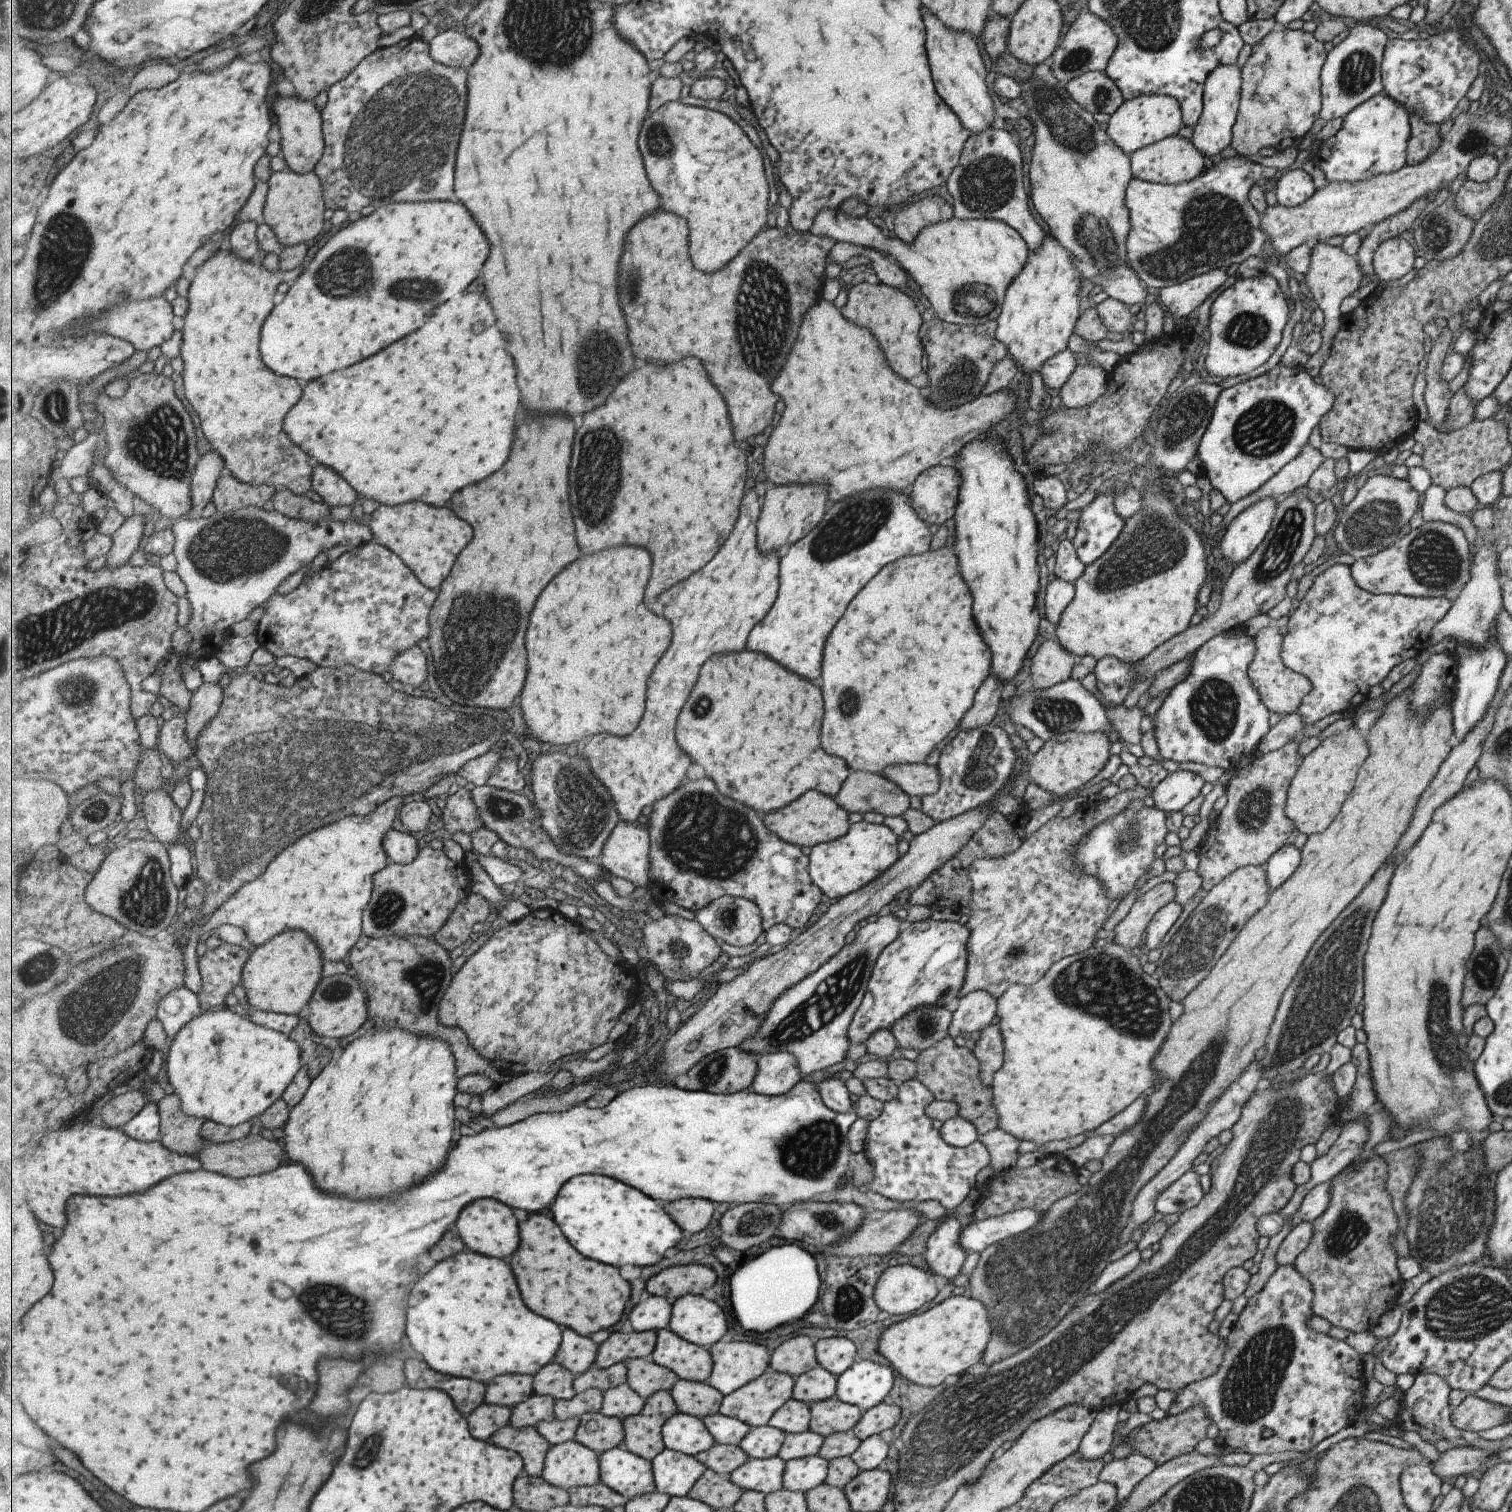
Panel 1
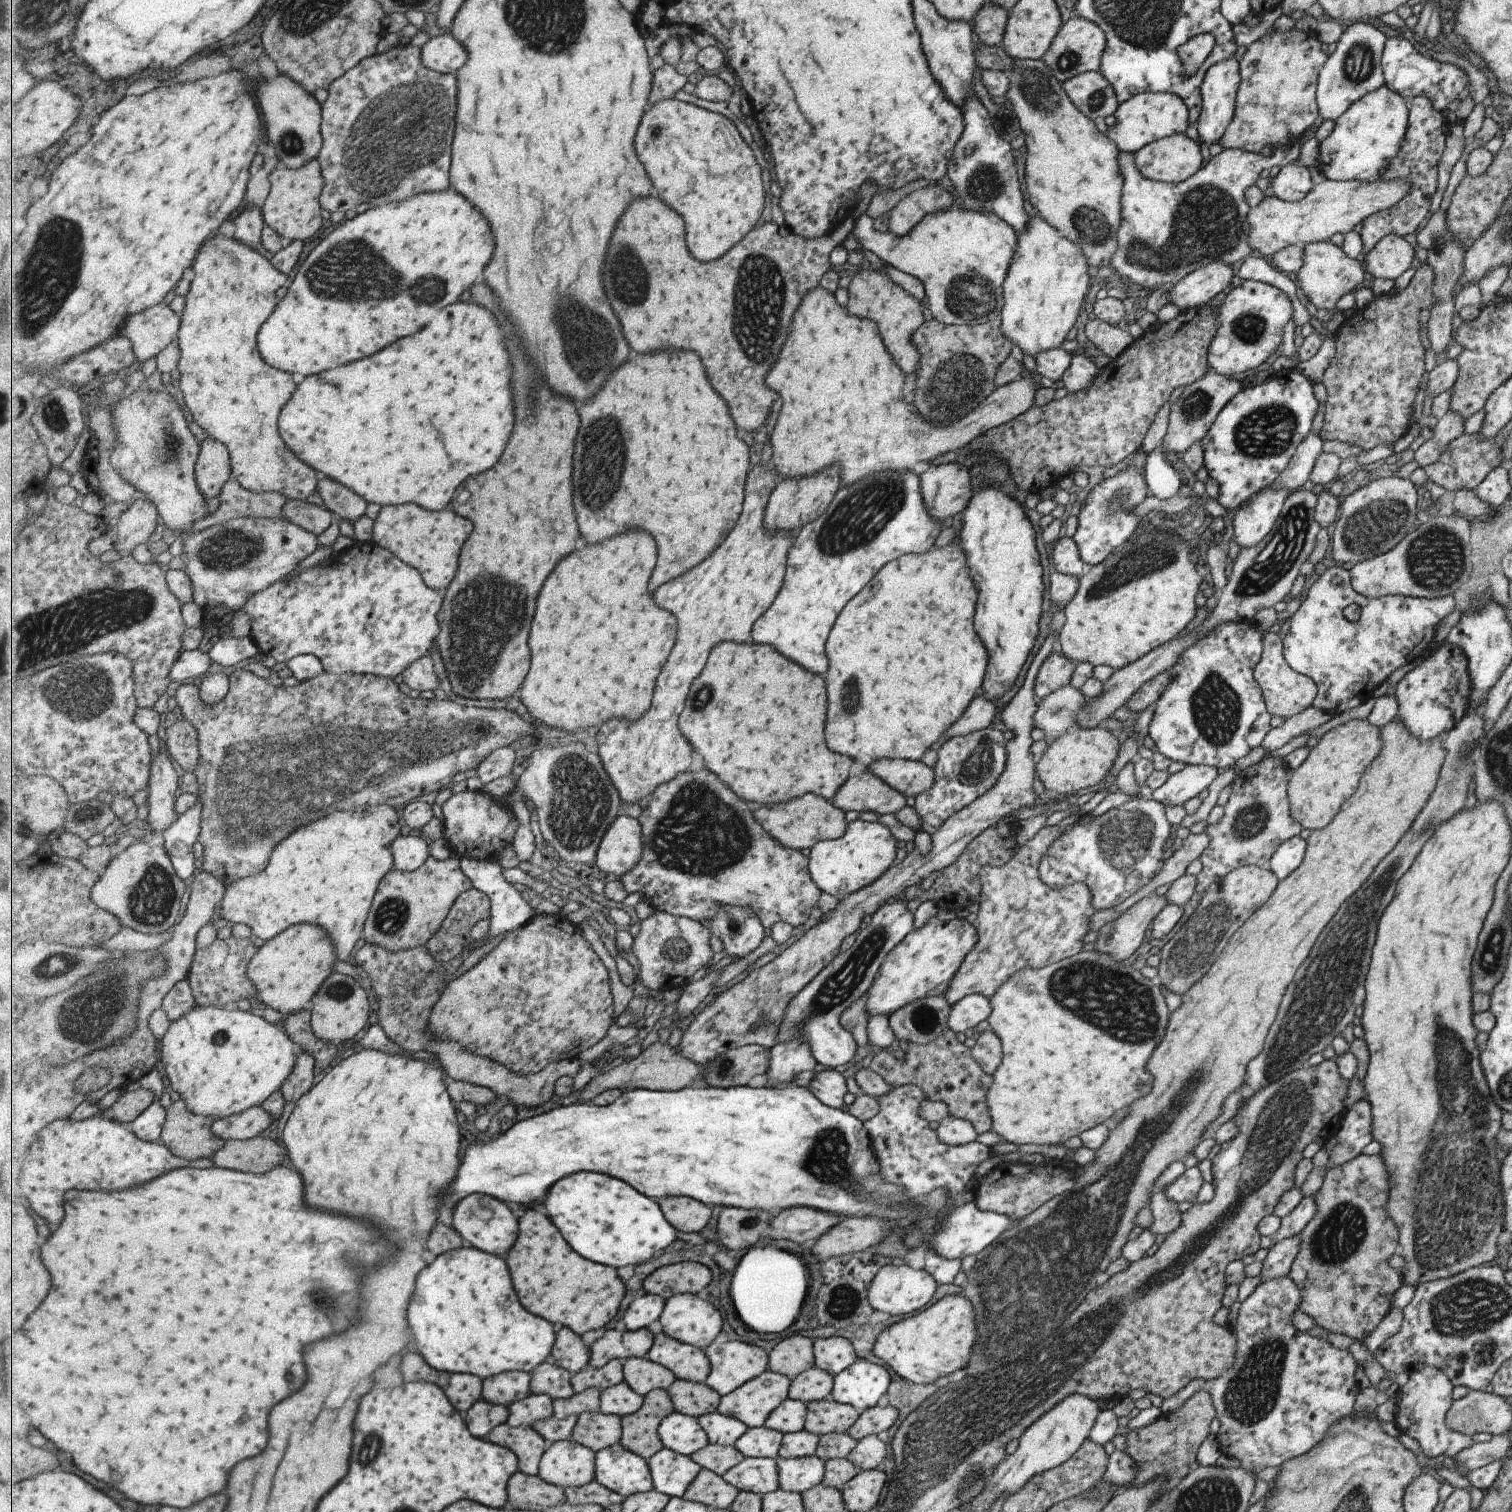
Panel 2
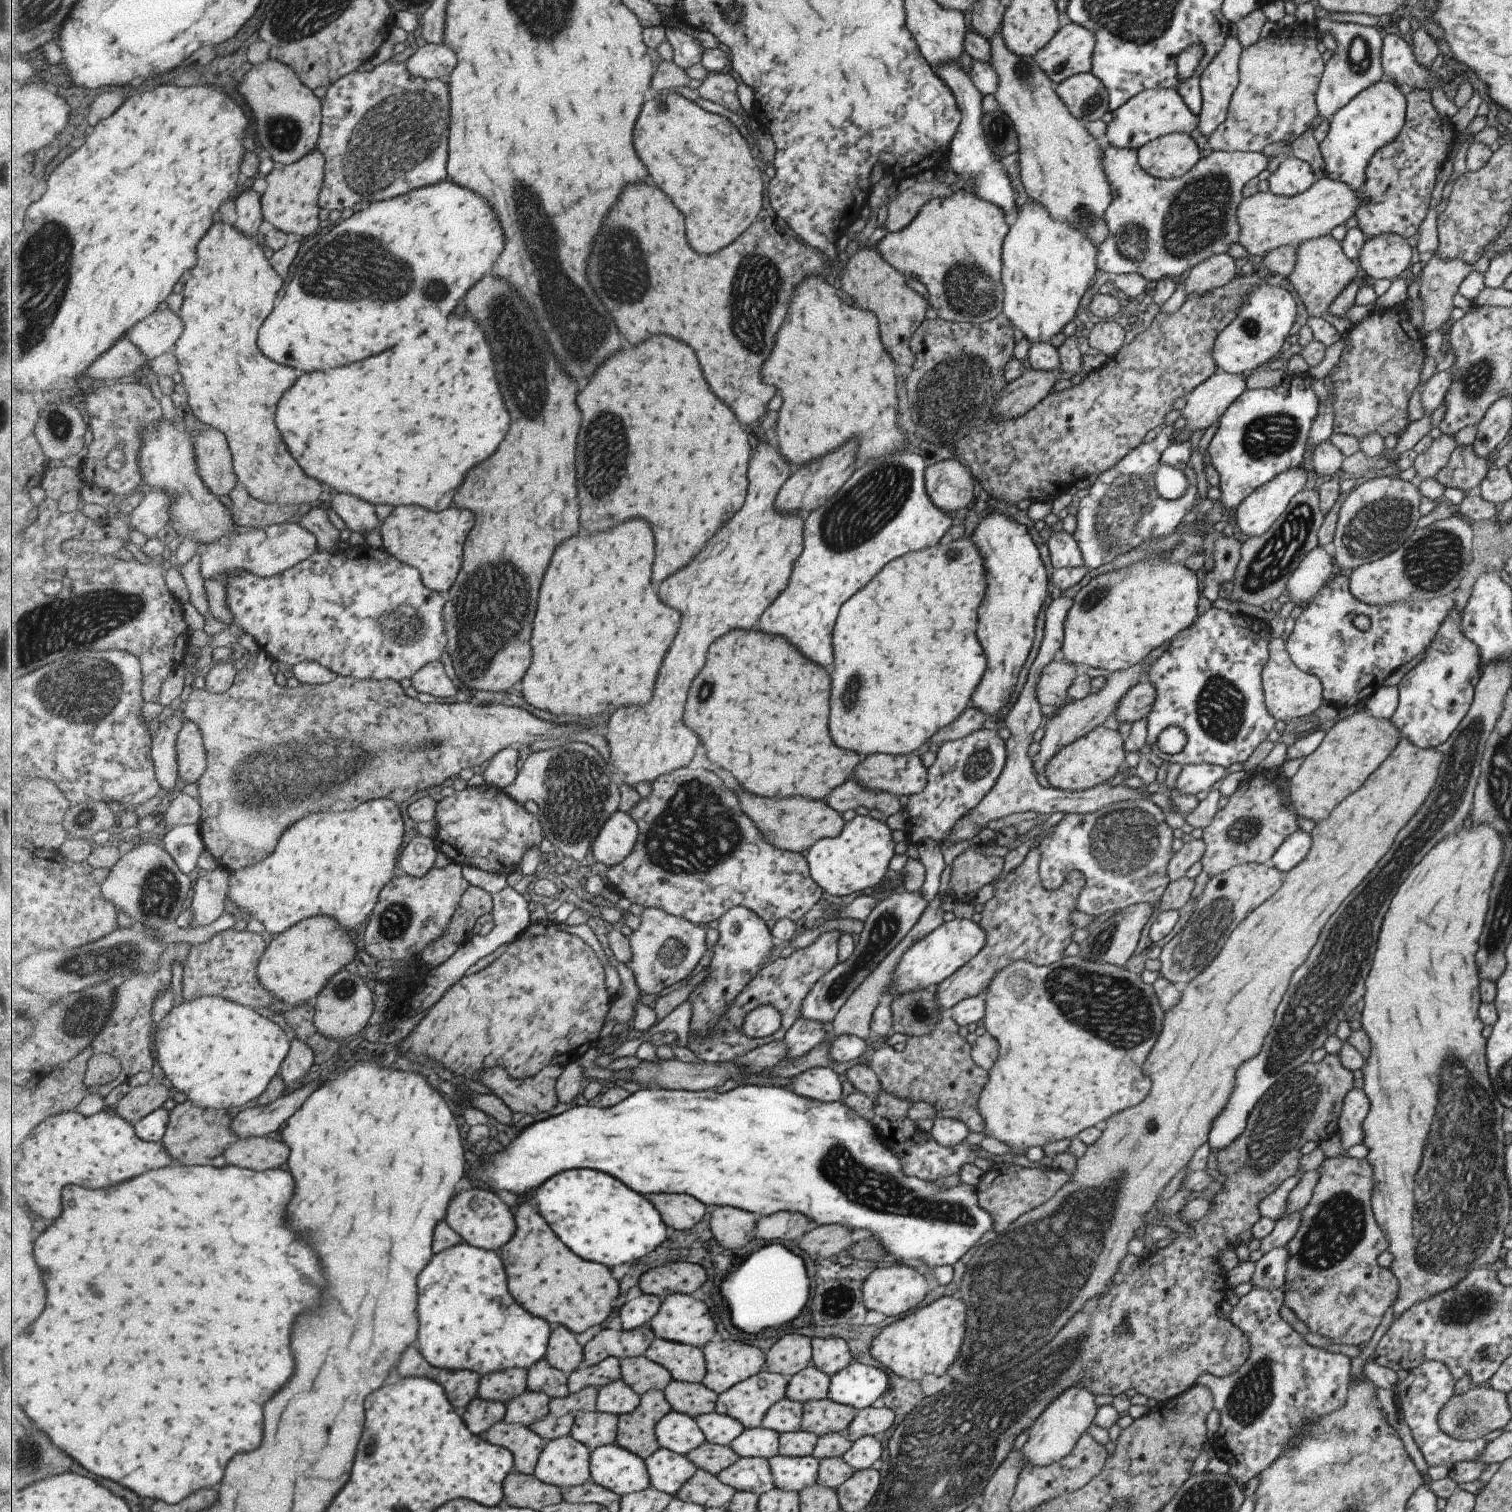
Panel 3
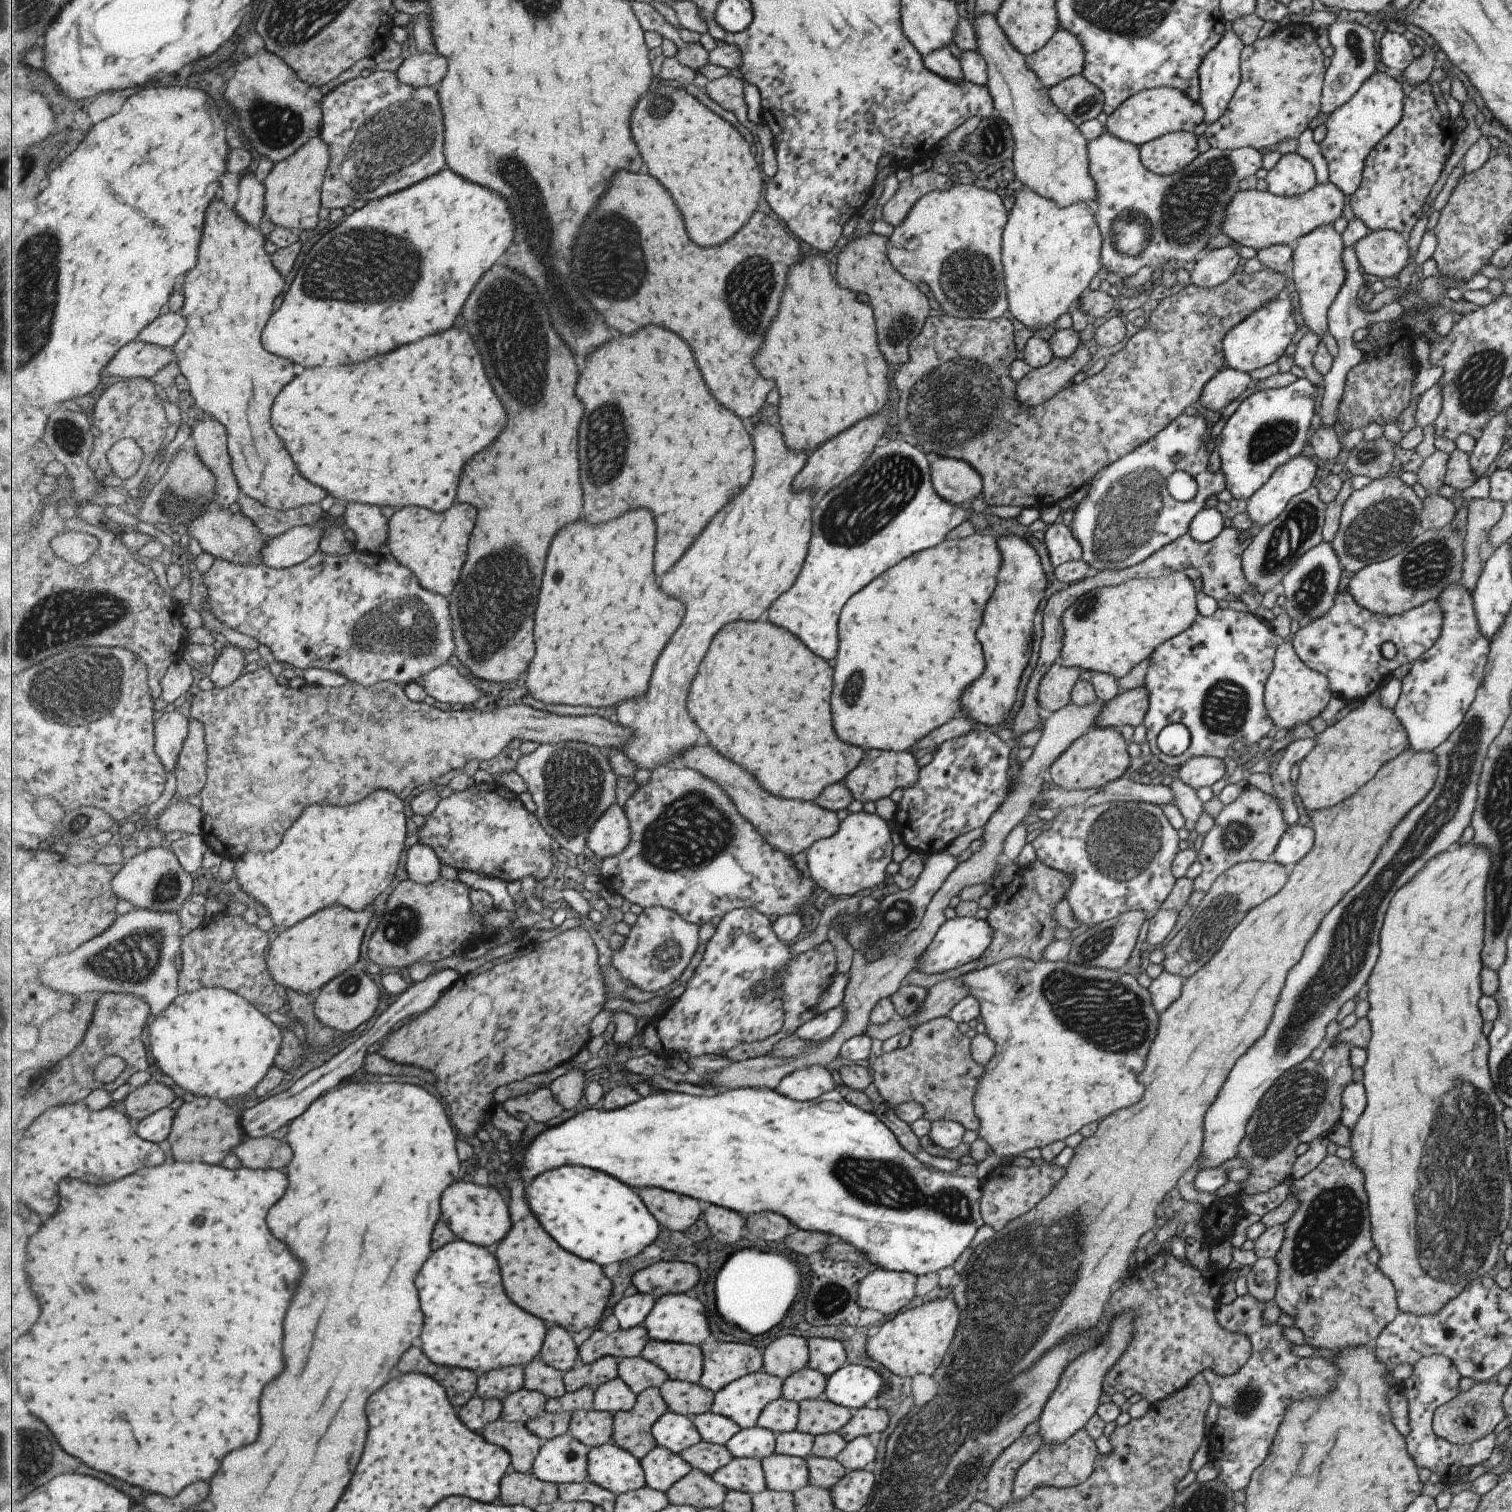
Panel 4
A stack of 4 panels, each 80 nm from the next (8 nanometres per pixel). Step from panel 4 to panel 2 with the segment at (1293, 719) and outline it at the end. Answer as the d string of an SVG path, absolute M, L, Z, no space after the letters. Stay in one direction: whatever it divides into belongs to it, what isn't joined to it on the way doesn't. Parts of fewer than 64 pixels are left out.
M1266 631L1262 636L1262 653L1252 675L1260 688L1265 708L1270 715L1288 719L1312 706L1316 695L1316 684L1304 674L1294 671L1285 662L1281 639L1275 633Z

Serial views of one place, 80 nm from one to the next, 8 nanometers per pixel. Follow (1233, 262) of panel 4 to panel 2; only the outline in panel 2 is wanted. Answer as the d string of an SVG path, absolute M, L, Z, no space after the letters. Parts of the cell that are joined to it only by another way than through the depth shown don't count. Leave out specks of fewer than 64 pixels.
M1213 261L1201 268L1186 274L1174 285L1168 286L1169 302L1184 311L1213 300L1216 294L1228 289L1233 278L1232 266L1223 261Z

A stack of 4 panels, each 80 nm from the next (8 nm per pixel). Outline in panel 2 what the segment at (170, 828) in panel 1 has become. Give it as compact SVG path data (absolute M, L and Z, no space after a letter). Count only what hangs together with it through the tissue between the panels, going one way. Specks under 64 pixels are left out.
M162 739L158 753L152 756L151 788L147 801L150 812L147 822L157 831L165 832L179 818L174 807L179 788L178 767Z

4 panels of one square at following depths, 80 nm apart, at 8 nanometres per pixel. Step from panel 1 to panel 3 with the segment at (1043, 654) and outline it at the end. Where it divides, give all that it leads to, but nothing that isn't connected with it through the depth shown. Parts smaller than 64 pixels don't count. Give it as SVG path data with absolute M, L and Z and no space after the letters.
M1061 660L1049 661L1035 685L1035 694L1042 709L1057 707L1068 696L1068 688L1081 669Z

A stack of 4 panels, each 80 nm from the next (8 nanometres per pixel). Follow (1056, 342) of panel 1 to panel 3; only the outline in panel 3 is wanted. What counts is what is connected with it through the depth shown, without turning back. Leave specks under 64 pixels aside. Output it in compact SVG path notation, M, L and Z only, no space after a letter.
M1027 201L1021 202L1017 212L1013 214L1012 219L1008 220L1008 231L1005 233L1004 242L1001 247L1001 280L1003 283L1003 298L1002 298L1002 313L1006 316L1007 320L1010 322L1010 325L1019 328L1022 332L1022 336L1027 339L1029 344L1031 343L1044 343L1053 336L1053 334L1060 332L1061 328L1072 320L1073 313L1077 312L1077 305L1083 292L1095 272L1098 272L1097 262L1097 252L1096 246L1083 234L1079 229L1072 227L1067 221L1062 221L1061 219L1053 220L1051 215L1046 211L1045 207L1042 207L1042 204L1039 204L1037 201Z

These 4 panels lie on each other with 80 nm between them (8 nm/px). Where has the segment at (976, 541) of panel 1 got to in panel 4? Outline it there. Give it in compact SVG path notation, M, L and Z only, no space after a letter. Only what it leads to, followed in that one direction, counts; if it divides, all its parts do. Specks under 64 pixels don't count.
M995 528L993 535L1002 554L1001 572L997 574L997 588L985 606L983 620L977 628L977 640L983 648L985 668L981 676L961 696L962 716L971 723L995 726L1009 720L1011 704L1015 702L1019 676L1031 654L1033 616L1043 598L1047 585L1038 554L1016 532L1005 533Z

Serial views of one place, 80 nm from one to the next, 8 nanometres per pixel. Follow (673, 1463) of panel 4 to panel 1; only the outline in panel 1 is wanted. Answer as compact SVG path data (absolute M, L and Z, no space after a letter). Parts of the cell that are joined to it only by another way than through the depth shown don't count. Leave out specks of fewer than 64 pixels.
M665 1449L652 1460L657 1491L687 1497L708 1468L697 1457Z

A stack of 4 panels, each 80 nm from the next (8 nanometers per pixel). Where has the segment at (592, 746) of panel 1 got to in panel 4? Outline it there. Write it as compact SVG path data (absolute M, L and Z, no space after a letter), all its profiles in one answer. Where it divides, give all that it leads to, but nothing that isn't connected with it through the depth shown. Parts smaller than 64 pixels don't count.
M761 422L755 428L755 440L757 468L749 488L745 488L727 508L721 510L717 520L713 520L713 524L709 524L709 528L701 534L701 540L697 540L697 544L693 544L693 548L685 552L681 564L677 564L677 568L673 568L673 572L669 572L669 576L665 576L661 582L665 584L665 592L669 592L671 596L681 596L681 600L689 604L689 616L685 616L685 624L681 624L677 636L673 636L669 648L665 648L665 652L661 654L661 660L657 662L657 668L653 672L653 686L649 688L649 692L635 700L627 700L625 706L617 708L618 722L636 732L634 739L621 751L635 763L636 770L646 768L653 772L661 763L671 762L675 758L680 760L680 756L688 748L697 744L702 728L695 724L687 710L687 696L713 636L731 620L763 618L763 614L769 610L769 604L787 588L791 588L803 564L811 538L813 490L793 492L791 484L795 474L803 468L807 454L803 450L789 450L783 444L779 430L769 422Z

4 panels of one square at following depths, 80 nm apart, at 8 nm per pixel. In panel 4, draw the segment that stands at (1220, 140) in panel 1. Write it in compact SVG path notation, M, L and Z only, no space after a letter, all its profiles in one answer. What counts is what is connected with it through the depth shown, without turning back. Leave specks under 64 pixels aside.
M1232 30L1224 31L1217 44L1204 54L1197 67L1198 89L1200 92L1198 100L1204 110L1202 122L1206 126L1217 120L1218 116L1221 116L1229 99L1233 96L1235 88L1238 87L1240 81L1238 64L1242 47L1241 40L1239 40L1239 37Z

